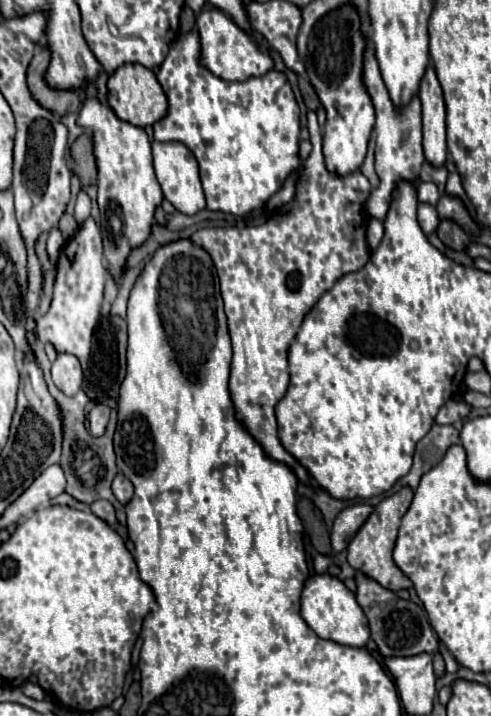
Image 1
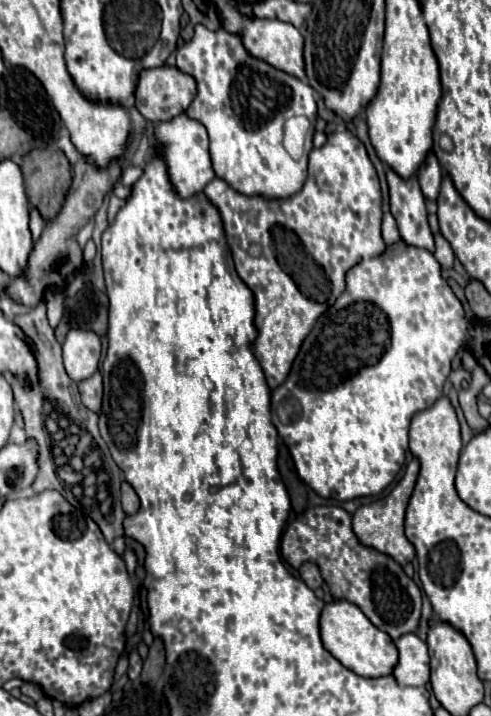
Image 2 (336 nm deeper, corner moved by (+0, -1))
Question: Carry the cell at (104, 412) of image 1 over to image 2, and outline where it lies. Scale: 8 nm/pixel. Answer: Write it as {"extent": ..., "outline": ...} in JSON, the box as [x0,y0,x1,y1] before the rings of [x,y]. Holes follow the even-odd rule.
{"extent":[79,373,103,413],"outline":[[[95,373],[91,379],[85,379],[83,383],[79,383],[79,393],[81,393],[81,401],[87,409],[99,413],[101,411],[101,399],[103,399],[103,381],[101,381],[101,373]]]}

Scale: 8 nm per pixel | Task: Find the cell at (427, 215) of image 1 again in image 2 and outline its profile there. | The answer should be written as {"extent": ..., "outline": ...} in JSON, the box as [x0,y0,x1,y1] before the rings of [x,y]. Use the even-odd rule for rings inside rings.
{"extent":[433,233,455,269],"outline":[[[435,233],[435,253],[433,253],[433,255],[435,255],[435,259],[441,263],[443,269],[453,267],[455,255],[453,255],[453,251],[451,251],[451,245],[447,243],[447,239],[443,239],[441,233]]]}

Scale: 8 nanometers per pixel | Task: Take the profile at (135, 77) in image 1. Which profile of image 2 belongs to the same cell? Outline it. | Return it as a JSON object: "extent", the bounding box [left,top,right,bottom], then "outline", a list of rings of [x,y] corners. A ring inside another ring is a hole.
{"extent":[135,67,195,123],"outline":[[[157,67],[157,69],[145,69],[139,77],[137,89],[135,89],[135,107],[137,111],[149,121],[149,123],[157,123],[157,121],[169,121],[175,115],[181,115],[189,103],[195,97],[195,81],[181,73],[177,67]]]}

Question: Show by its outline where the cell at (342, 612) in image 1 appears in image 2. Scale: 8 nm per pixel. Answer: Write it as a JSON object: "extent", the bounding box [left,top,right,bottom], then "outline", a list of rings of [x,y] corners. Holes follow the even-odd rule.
{"extent":[321,601,397,677],"outline":[[[331,601],[323,607],[321,619],[321,639],[327,651],[335,655],[347,669],[355,671],[363,677],[383,677],[389,675],[397,663],[397,647],[391,641],[391,637],[383,631],[379,631],[365,615],[363,611],[349,601]]]}

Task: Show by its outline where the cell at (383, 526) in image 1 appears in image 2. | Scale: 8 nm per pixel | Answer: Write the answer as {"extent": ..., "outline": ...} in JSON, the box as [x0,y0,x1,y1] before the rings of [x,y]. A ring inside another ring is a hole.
{"extent":[353,459,419,565],"outline":[[[413,459],[409,465],[407,465],[407,471],[403,475],[403,479],[397,483],[397,487],[381,501],[373,501],[369,505],[363,505],[359,507],[355,513],[353,513],[353,533],[357,535],[359,543],[365,545],[365,547],[373,547],[375,551],[379,553],[385,553],[389,557],[393,557],[399,565],[407,565],[413,561],[415,557],[415,549],[413,545],[407,541],[405,533],[403,533],[403,519],[405,519],[405,509],[407,509],[407,503],[409,503],[409,497],[413,493],[413,487],[415,487],[415,481],[417,481],[417,475],[419,475],[419,463],[417,459]]]}

